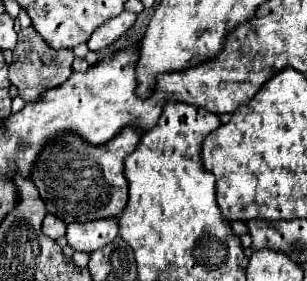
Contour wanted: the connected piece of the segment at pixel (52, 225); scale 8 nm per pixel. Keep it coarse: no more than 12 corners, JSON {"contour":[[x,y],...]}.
{"contour":[[45,215],[43,231],[51,239],[65,235],[67,225],[55,215]]}

